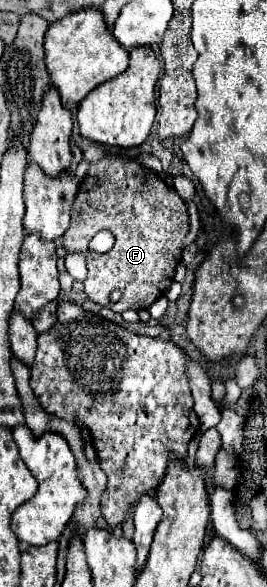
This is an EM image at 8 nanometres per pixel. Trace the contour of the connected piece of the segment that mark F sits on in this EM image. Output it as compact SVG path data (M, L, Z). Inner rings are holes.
M105 156L91 162L89 174L73 202L71 226L63 236L67 252L87 252L91 238L99 230L109 230L115 236L115 246L107 254L87 254L87 296L113 312L149 308L173 282L177 258L181 258L183 250L181 242L189 232L185 202L137 160ZM113 290L121 290L117 302L111 302Z

